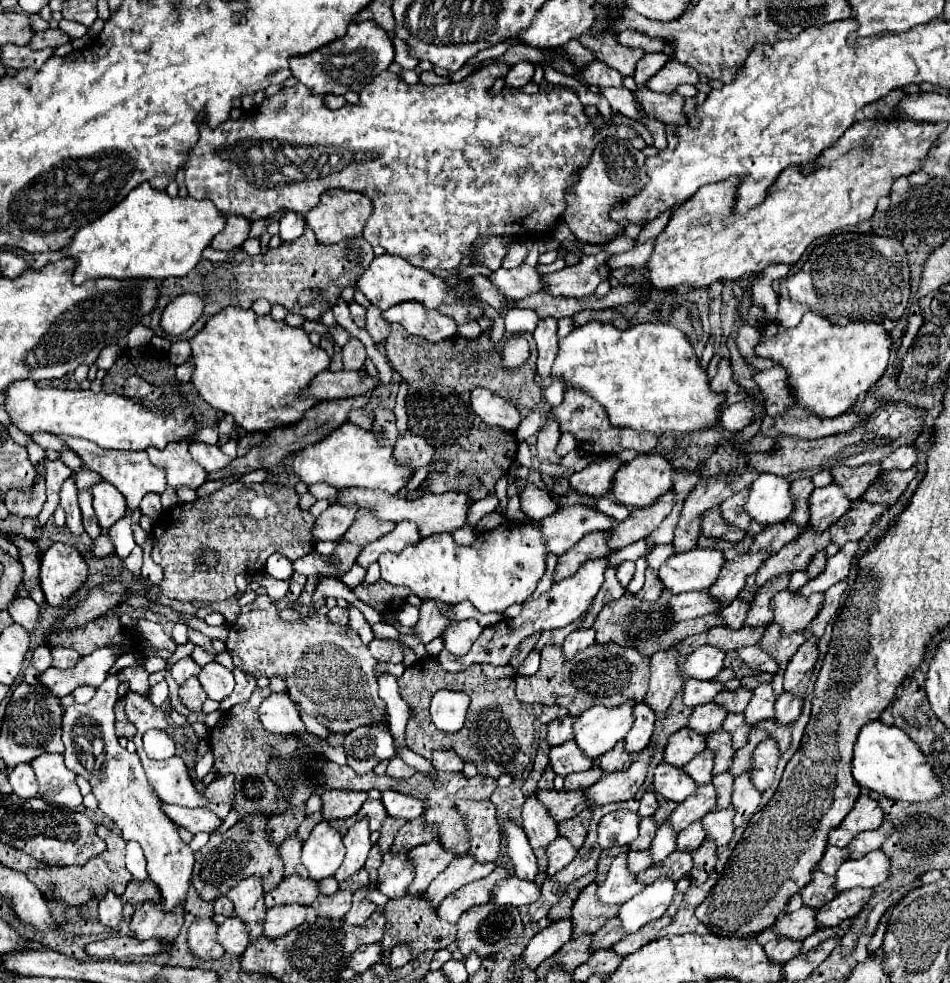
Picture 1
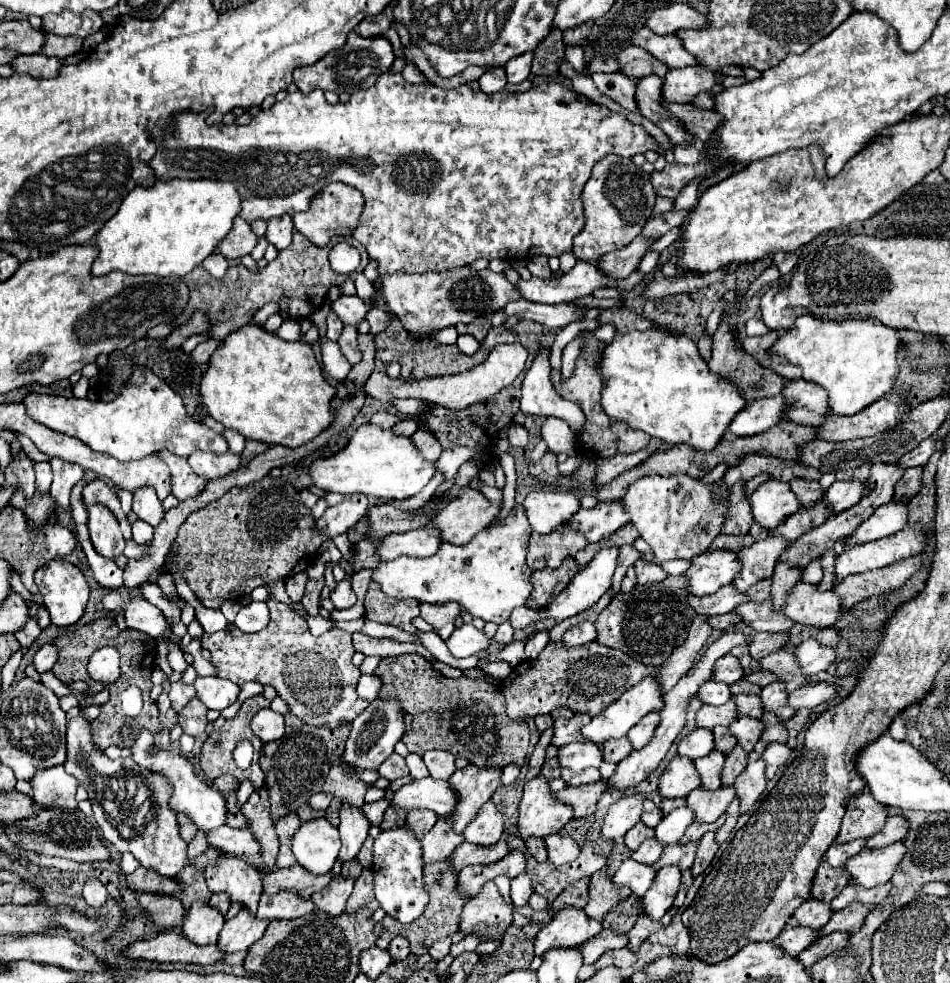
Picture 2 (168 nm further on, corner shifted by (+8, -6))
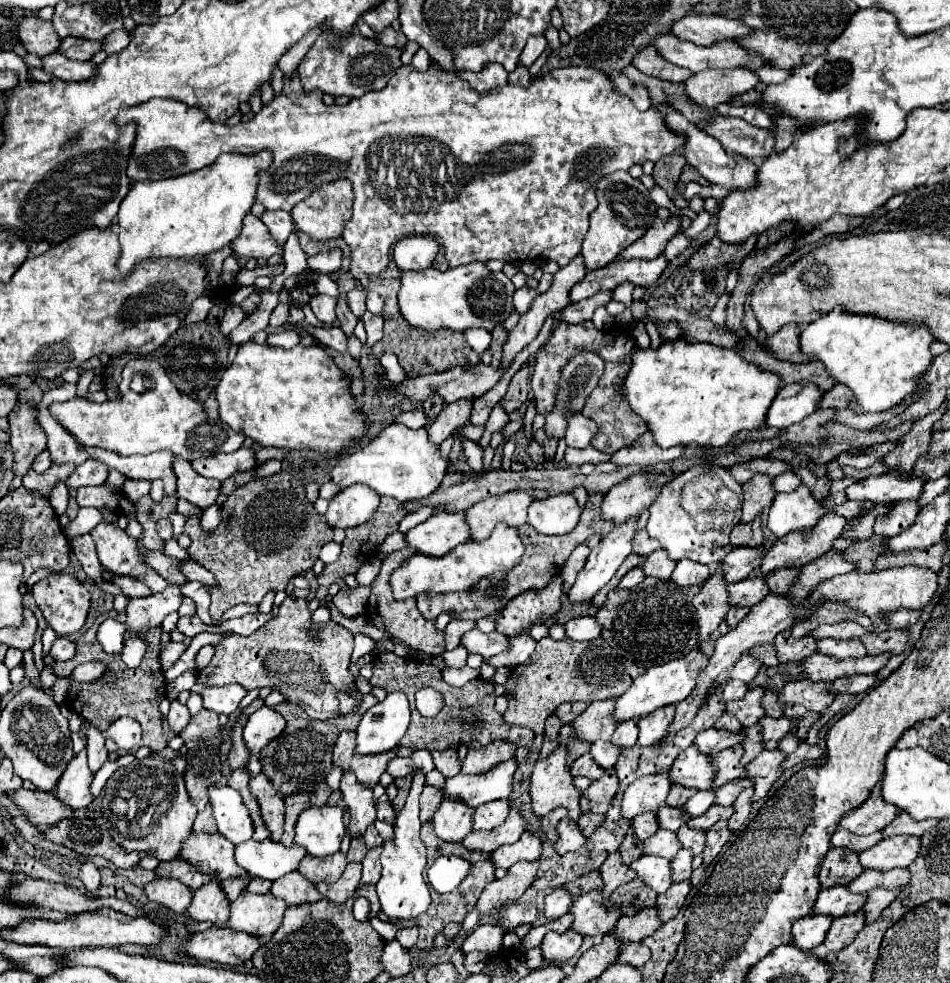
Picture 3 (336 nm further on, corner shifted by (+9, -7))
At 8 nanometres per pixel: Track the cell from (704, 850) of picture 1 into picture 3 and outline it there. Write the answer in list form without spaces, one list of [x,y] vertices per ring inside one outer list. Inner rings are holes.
[[[718,821],[714,823],[708,831],[706,831],[706,847],[704,847],[704,853],[702,853],[702,859],[704,859],[704,867],[708,867],[714,857],[720,853],[720,849],[726,845],[730,837],[730,831],[728,831],[728,825],[726,821]]]

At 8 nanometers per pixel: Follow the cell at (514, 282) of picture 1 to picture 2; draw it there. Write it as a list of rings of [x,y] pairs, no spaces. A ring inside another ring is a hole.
[[[577,262],[575,268],[567,274],[563,274],[559,280],[543,280],[543,278],[531,278],[531,280],[519,280],[517,288],[521,290],[521,296],[525,300],[531,300],[531,302],[541,302],[541,304],[561,304],[561,302],[571,302],[575,298],[583,298],[583,296],[591,296],[595,288],[621,288],[621,290],[633,290],[637,284],[641,284],[645,278],[645,274],[641,274],[639,270],[635,270],[629,278],[623,278],[623,280],[615,280],[607,274],[603,274],[599,270],[599,266],[595,264],[589,264],[589,262]]]

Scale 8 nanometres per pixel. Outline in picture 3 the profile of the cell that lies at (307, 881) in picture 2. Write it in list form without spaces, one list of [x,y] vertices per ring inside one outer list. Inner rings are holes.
[[[334,853],[326,859],[304,857],[300,861],[300,867],[298,867],[298,871],[314,885],[336,883],[336,879],[340,879],[344,869],[346,869],[346,857],[342,853]]]

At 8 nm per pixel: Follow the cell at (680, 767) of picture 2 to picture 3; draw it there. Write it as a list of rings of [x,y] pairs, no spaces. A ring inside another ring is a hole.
[[[690,745],[688,749],[684,749],[672,763],[670,767],[670,781],[674,785],[682,785],[688,789],[708,789],[712,785],[712,777],[714,777],[714,767],[710,765],[710,757],[702,755],[694,745]]]

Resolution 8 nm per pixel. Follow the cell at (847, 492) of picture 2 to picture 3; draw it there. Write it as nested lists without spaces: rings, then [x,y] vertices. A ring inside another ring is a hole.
[[[884,473],[878,477],[866,477],[852,483],[846,491],[848,499],[868,499],[878,505],[890,505],[904,499],[918,499],[924,481],[910,475]]]

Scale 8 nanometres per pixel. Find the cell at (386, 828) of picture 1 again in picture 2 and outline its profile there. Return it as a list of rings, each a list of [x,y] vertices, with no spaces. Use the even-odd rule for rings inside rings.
[[[387,808],[385,810],[385,818],[383,818],[383,822],[381,822],[381,830],[389,830],[389,828],[393,828],[393,826],[403,826],[405,824],[405,816],[407,816],[407,812],[405,810],[395,810],[395,808]]]

